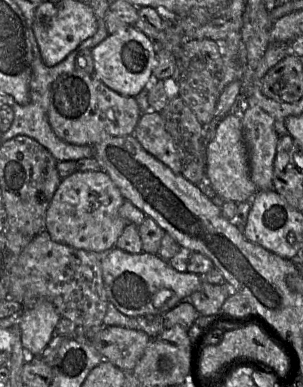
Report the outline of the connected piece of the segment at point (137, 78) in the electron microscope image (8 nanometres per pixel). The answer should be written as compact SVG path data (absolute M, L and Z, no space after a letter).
M133 26L121 27L109 34L91 49L94 61L93 75L108 88L126 96L135 97L149 84L157 63L156 43Z

